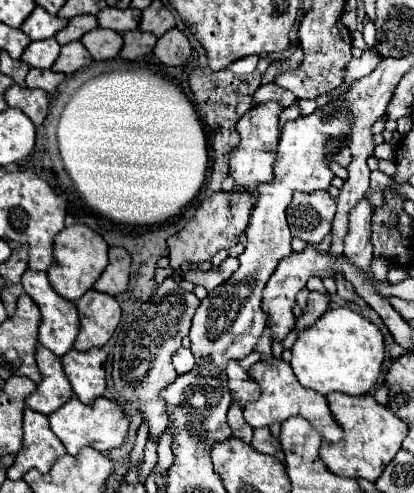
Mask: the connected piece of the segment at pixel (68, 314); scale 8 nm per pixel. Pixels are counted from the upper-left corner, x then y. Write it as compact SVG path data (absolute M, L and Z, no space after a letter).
M25 271L23 273L23 289L25 293L39 305L41 309L41 325L39 325L39 343L45 345L47 349L51 349L57 357L63 357L69 349L73 349L73 341L77 339L77 329L81 329L79 325L79 313L75 303L63 299L61 295L57 295L47 279L47 273L43 271Z

